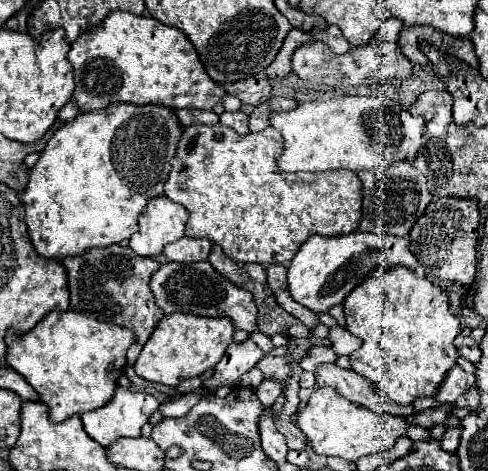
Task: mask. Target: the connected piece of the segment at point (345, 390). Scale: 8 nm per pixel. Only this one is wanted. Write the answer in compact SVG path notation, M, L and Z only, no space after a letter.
M335 362L331 364L319 364L315 370L317 386L331 386L341 396L349 398L351 402L357 402L365 408L371 408L377 414L397 414L397 416L413 416L413 406L399 406L391 402L387 396L373 390L371 382L367 382L363 376L359 376L353 370L339 368Z

